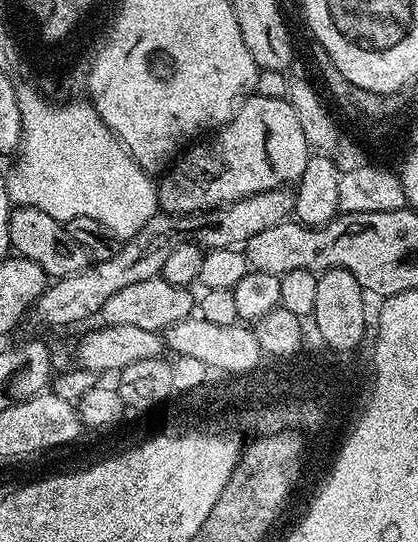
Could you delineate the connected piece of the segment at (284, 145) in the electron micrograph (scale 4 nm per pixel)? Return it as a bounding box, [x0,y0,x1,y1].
[157,94,309,216]

